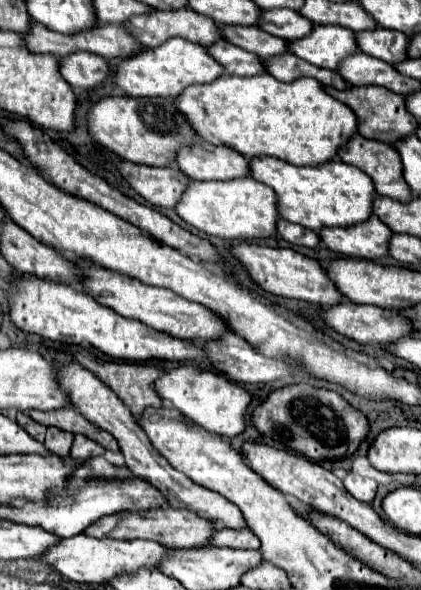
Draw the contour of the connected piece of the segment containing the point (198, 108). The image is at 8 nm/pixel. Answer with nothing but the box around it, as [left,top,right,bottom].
[176,74,358,166]

